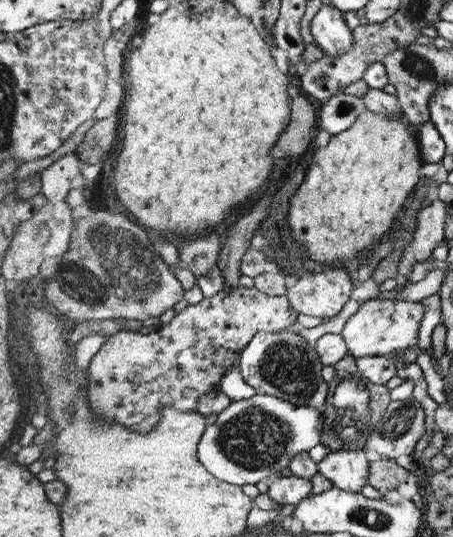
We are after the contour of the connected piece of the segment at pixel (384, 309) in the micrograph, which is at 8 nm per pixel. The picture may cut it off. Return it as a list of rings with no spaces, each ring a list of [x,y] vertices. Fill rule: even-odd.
[[[371,299],[362,302],[340,333],[355,358],[395,356],[419,343],[418,329],[425,313],[422,302]]]

